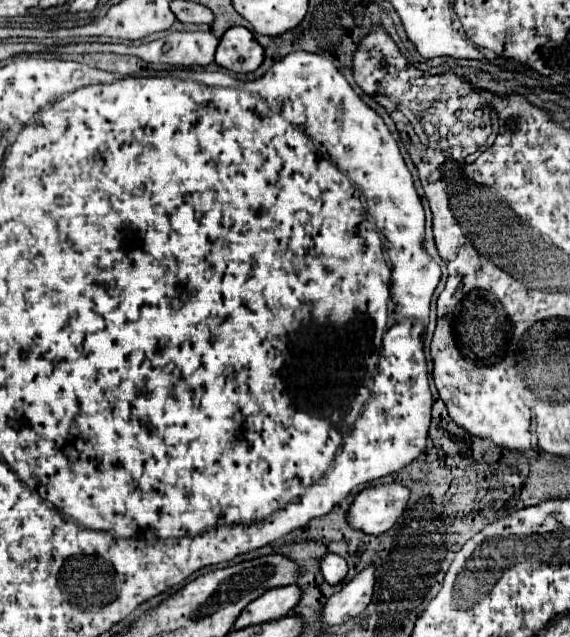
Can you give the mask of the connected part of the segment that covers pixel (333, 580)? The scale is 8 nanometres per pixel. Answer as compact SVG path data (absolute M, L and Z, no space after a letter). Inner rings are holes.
M326 553L326 555L322 557L320 571L322 571L326 583L336 585L336 583L340 583L340 581L346 577L348 565L346 565L346 559L344 559L344 557L340 557L340 555L336 555L336 553Z

